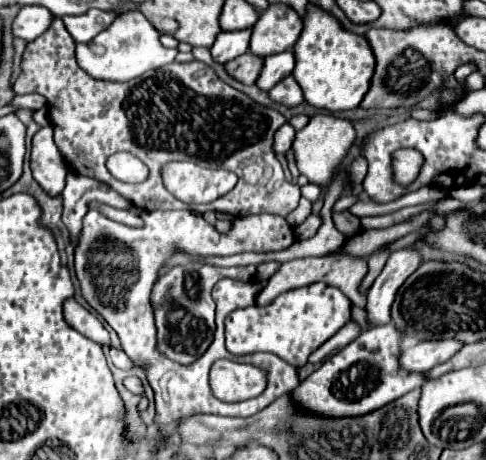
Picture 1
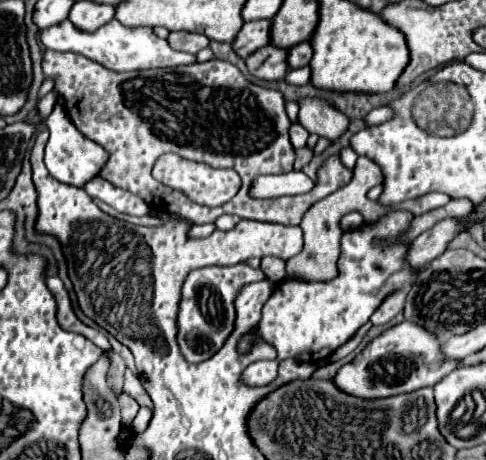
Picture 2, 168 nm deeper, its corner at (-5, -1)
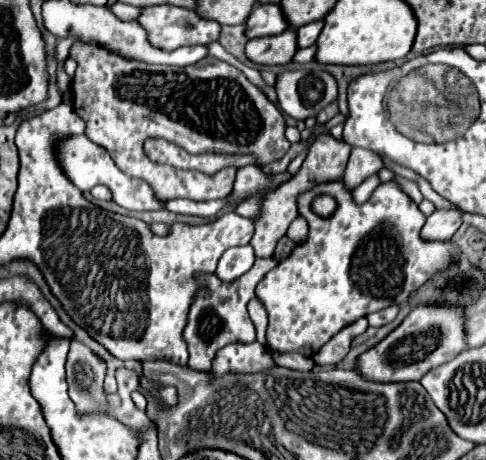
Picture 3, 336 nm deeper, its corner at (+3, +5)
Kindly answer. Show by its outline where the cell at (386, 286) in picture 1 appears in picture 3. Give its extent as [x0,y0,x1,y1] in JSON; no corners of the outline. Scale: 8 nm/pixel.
[422,210,462,240]

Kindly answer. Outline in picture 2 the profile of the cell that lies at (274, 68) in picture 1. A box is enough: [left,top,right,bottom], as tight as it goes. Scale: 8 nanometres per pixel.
[288,40,314,68]

